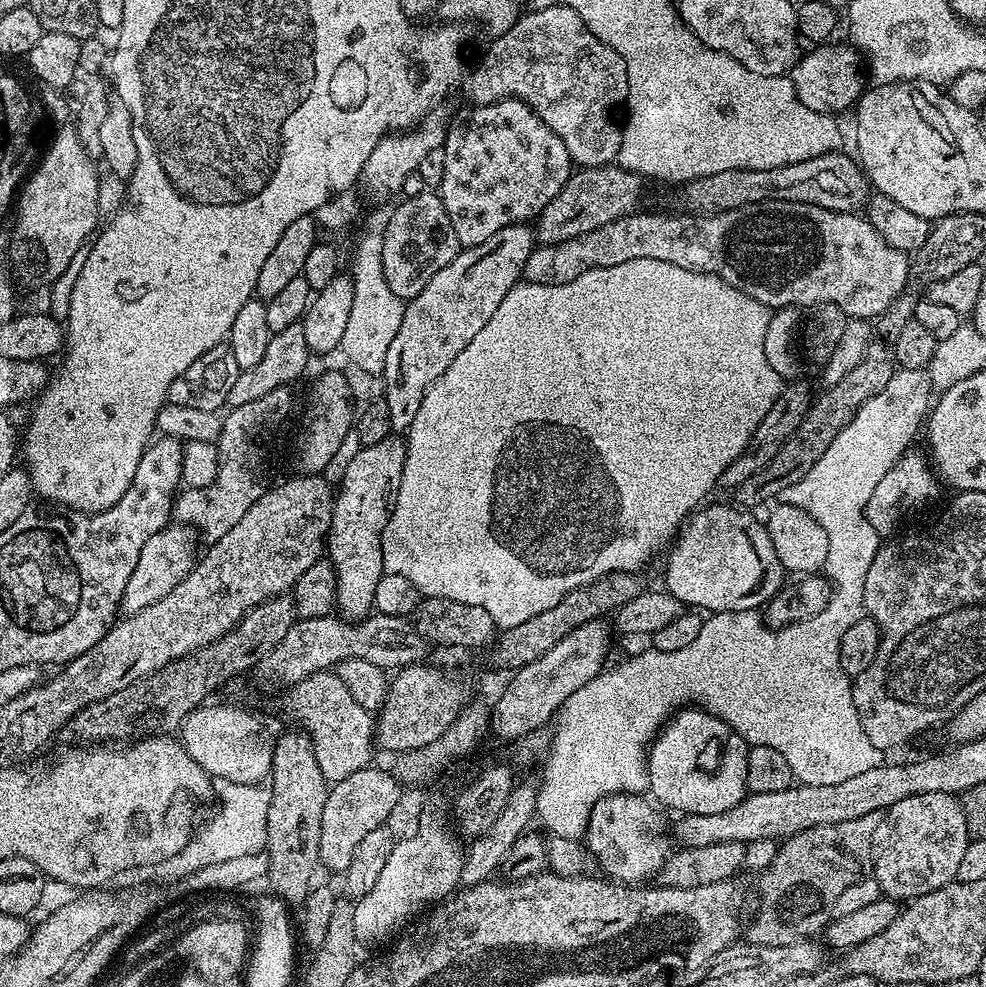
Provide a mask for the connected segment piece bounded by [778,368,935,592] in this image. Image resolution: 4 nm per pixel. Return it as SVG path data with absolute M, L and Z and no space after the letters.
M897 369L897 372L891 376L891 380L887 382L882 391L868 399L859 408L858 414L839 432L837 438L834 438L834 442L830 444L829 449L810 468L806 477L780 492L778 498L781 503L803 508L826 530L827 561L823 569L825 575L837 584L836 588L841 592L844 592L844 586L840 583L844 579L844 560L848 560L848 556L856 556L856 552L872 552L874 556L880 549L881 537L870 525L869 518L865 514L865 507L869 504L870 494L874 487L909 449L907 446L915 436L919 426L921 429L932 406L934 389L934 376L929 369Z

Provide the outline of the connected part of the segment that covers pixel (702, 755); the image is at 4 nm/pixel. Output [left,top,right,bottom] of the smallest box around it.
[648,710,749,814]

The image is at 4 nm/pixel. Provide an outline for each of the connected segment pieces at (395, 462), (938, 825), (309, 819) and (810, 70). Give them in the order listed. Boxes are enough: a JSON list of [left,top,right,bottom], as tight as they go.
[[326,438,407,618],[870,794,970,902],[266,731,330,906],[790,42,866,114]]

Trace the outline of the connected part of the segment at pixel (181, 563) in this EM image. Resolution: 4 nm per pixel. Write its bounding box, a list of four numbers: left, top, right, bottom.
[122,522,198,613]

